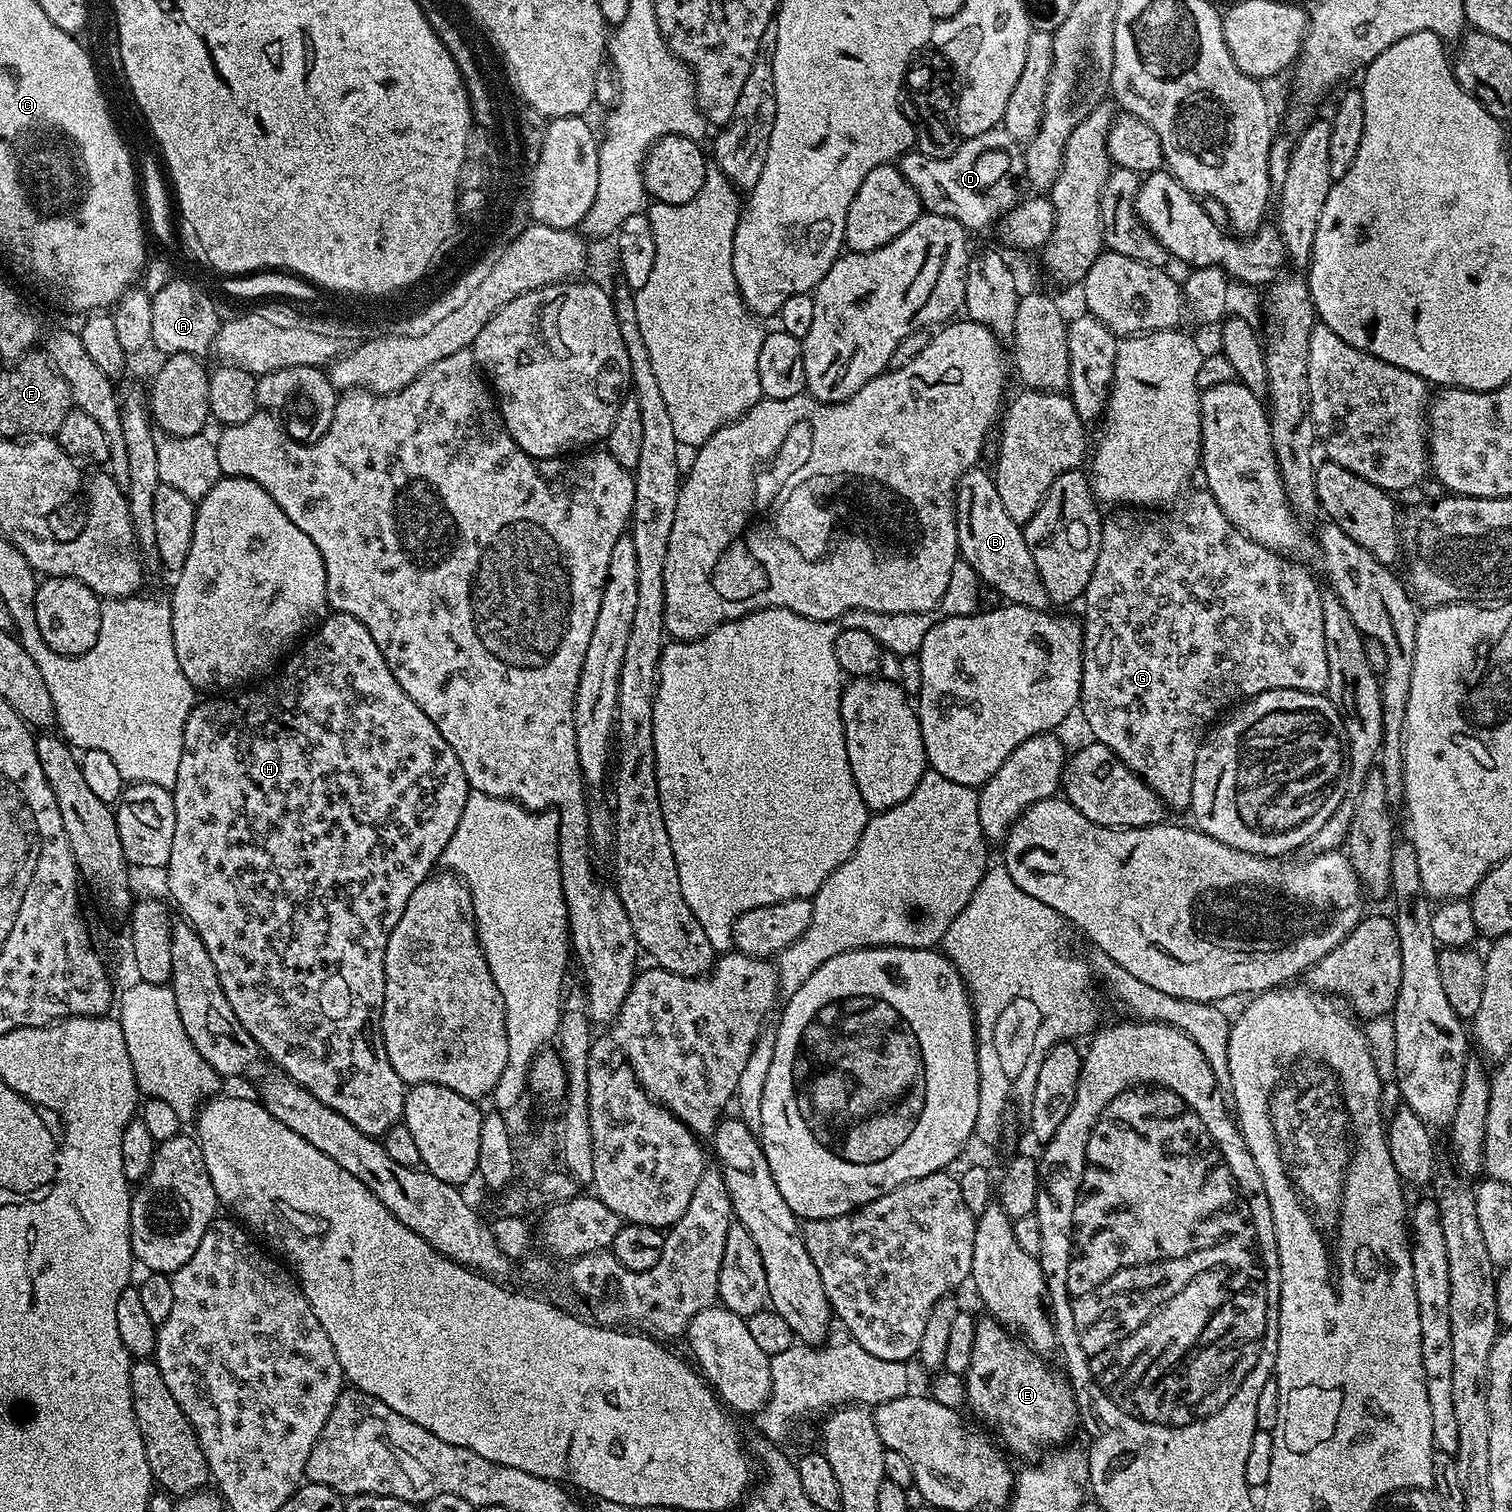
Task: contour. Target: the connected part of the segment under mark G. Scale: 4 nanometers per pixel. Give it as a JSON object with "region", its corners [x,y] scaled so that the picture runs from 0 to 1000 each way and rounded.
{"region":[[[794,324],[791,325],[786,331],[786,337],[783,339],[783,347],[786,350],[784,352],[757,352],[757,347],[754,344],[748,344],[746,341],[743,341],[743,338],[735,337],[735,339],[729,342],[729,358],[726,364],[726,372],[724,372],[724,380],[721,380],[721,382],[717,387],[716,392],[716,399],[717,397],[717,410],[716,409],[716,417],[717,419],[717,440],[716,440],[716,454],[714,454],[714,465],[714,470],[717,470],[717,476],[720,478],[720,481],[722,483],[722,489],[724,491],[731,493],[734,497],[741,503],[745,508],[749,511],[751,513],[754,513],[761,521],[767,526],[767,528],[770,530],[773,535],[783,534],[785,535],[788,530],[788,521],[790,520],[790,504],[792,501],[792,496],[796,491],[797,486],[800,479],[808,473],[806,472],[809,468],[814,469],[815,467],[819,466],[823,463],[827,463],[828,461],[839,458],[841,455],[855,455],[856,456],[861,456],[862,458],[875,458],[878,454],[878,444],[877,437],[877,424],[875,419],[875,409],[874,409],[874,396],[874,390],[870,390],[870,384],[862,376],[860,373],[856,373],[854,369],[851,367],[845,366],[843,363],[839,363],[836,360],[827,356],[821,352],[818,352],[815,349],[814,345],[811,343],[811,340],[808,340],[808,337],[806,335],[806,332],[802,329],[801,325]]]}

